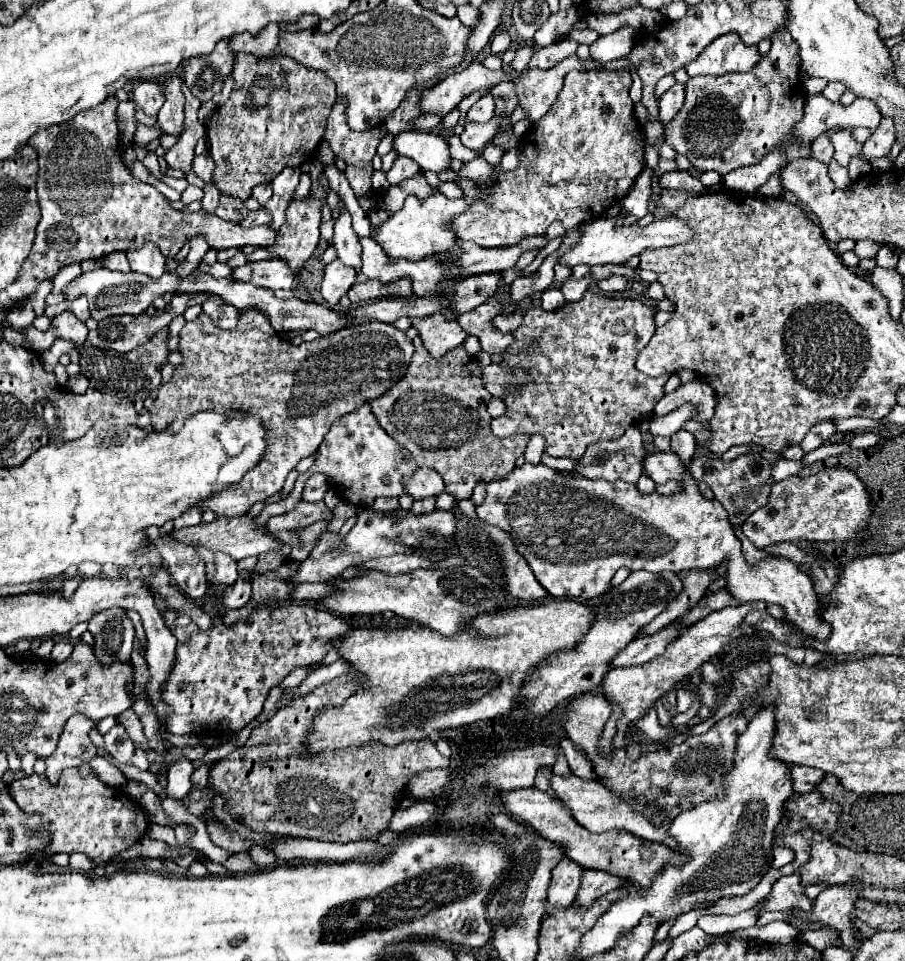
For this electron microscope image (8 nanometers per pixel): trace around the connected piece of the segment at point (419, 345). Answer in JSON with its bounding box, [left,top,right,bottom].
[371,337,529,501]

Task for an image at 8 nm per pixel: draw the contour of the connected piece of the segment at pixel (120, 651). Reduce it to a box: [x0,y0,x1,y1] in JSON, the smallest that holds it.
[89,607,135,663]

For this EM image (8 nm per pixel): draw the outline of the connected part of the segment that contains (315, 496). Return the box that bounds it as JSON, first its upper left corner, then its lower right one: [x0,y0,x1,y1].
[303,473,329,503]

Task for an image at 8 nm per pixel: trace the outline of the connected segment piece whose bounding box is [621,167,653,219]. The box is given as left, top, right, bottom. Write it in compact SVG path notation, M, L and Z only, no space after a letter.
M645 167L643 173L637 177L631 193L621 201L623 209L627 213L631 213L633 217L637 217L637 219L641 219L641 217L645 217L649 213L648 200L652 193L651 177L653 177L653 169Z

